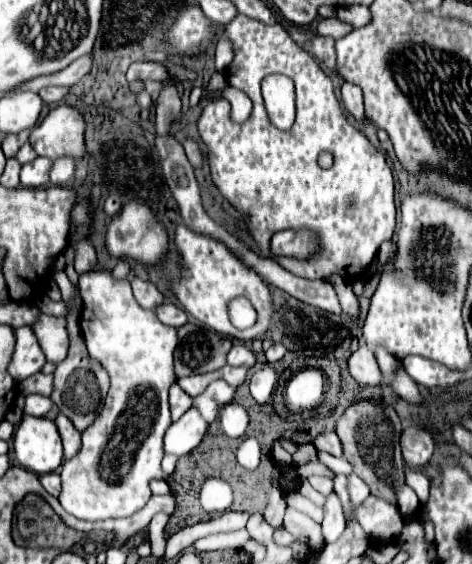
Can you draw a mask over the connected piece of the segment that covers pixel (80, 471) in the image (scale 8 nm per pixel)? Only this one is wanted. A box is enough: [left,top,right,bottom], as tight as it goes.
[58,270,178,520]

